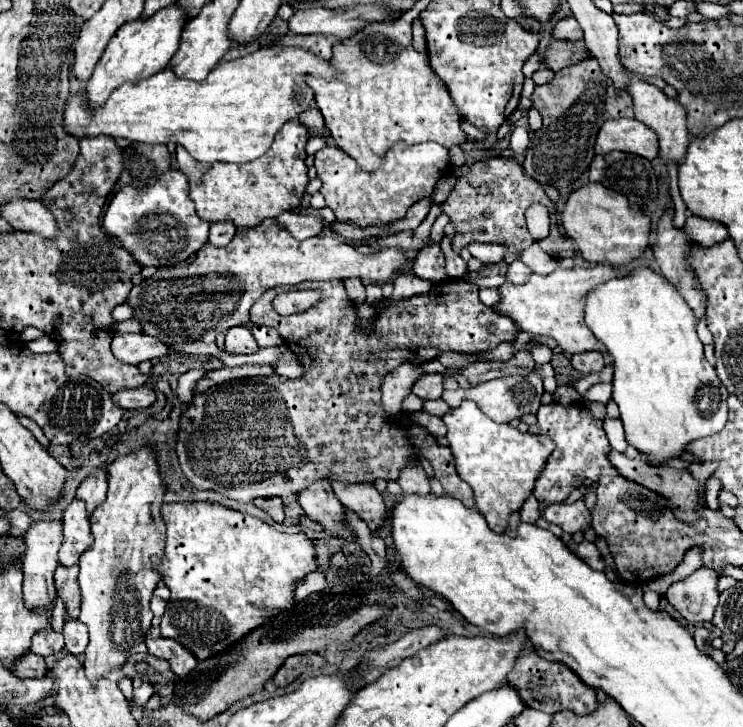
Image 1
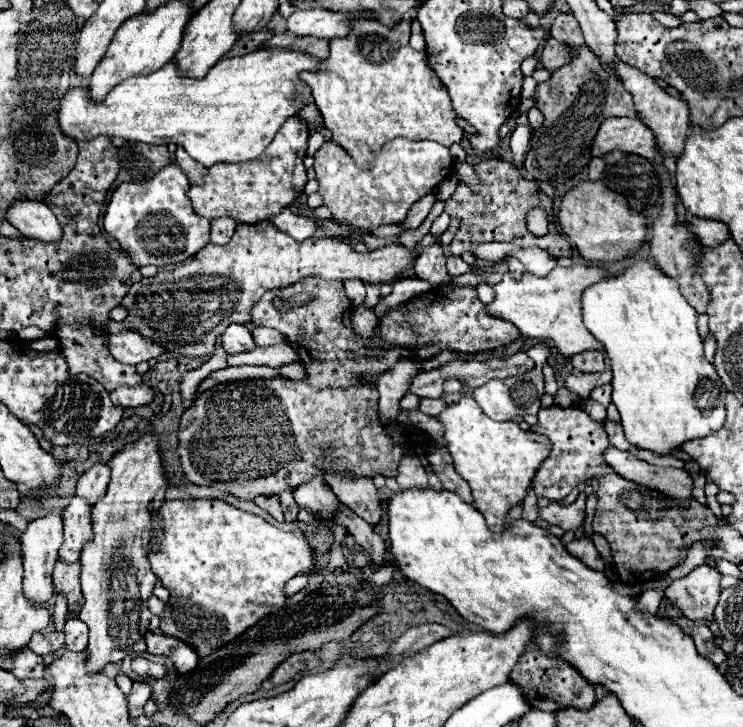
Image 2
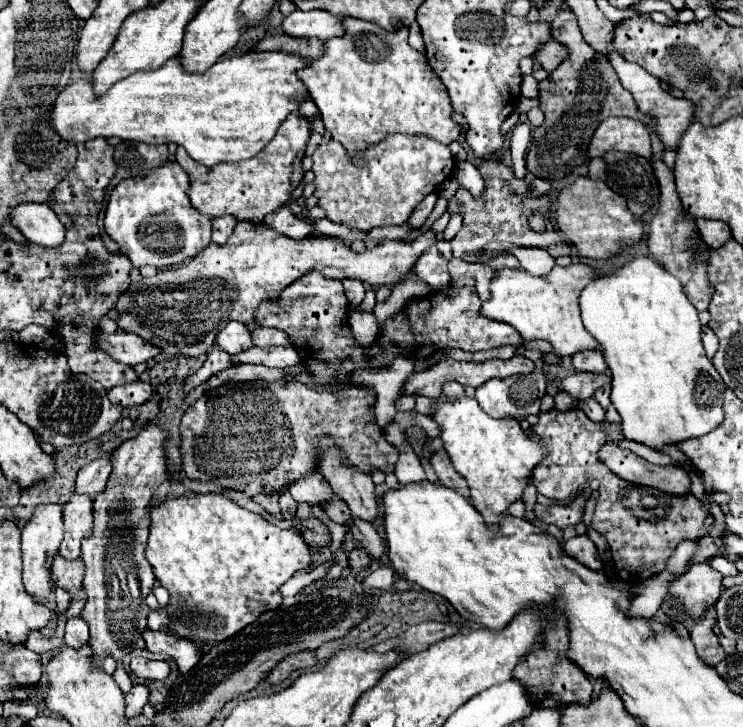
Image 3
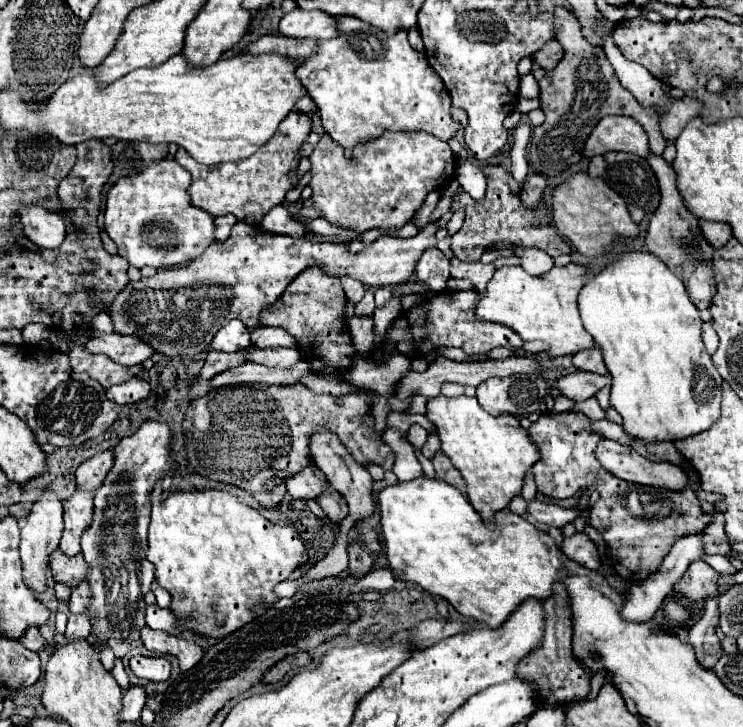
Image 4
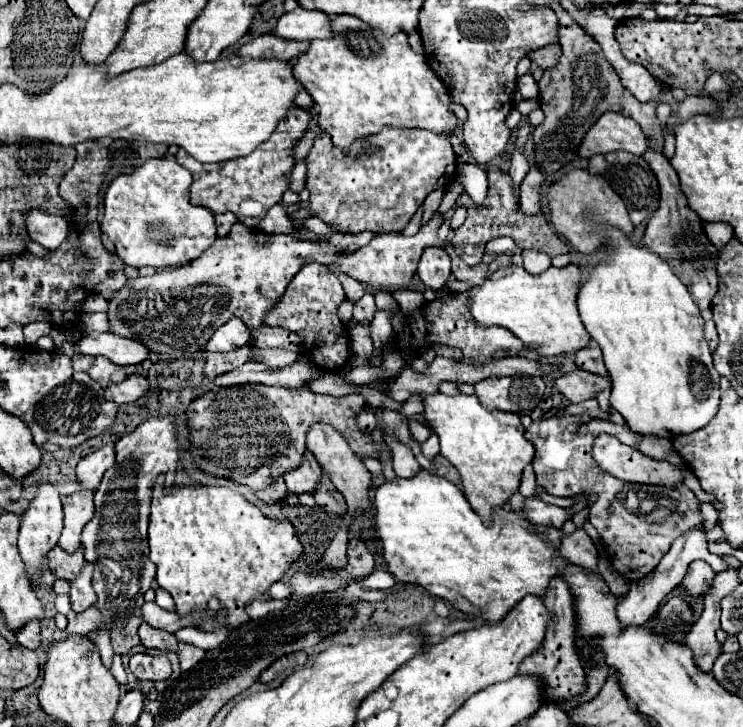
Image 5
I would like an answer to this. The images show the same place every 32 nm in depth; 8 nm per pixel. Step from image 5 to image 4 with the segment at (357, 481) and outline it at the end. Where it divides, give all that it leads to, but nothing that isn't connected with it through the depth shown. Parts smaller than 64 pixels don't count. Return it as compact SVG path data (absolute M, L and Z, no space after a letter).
M326 428L316 430L310 436L310 454L314 456L314 462L318 464L318 468L324 472L324 476L328 478L328 482L344 496L344 500L348 502L350 508L350 516L352 518L366 518L374 512L374 500L372 500L372 476L368 474L368 470L360 464L352 460L352 454L348 454L348 450L344 448L344 444L340 444L340 438L334 432L328 432Z

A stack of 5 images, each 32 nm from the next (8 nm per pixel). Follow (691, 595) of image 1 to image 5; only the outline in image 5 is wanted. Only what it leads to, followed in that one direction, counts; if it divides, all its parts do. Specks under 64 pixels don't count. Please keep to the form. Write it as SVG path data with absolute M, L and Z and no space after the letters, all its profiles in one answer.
M694 560L682 580L682 586L692 596L700 596L700 594L706 594L712 580L714 580L714 570L710 568L710 564L704 564L704 560Z

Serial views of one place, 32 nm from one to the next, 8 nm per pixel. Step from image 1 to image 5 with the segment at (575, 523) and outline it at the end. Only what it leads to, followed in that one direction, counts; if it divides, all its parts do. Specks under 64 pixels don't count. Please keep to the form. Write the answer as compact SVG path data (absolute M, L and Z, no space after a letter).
M538 496L524 500L524 514L534 526L542 524L542 526L554 526L554 528L562 528L562 524L570 518L570 514L566 514L562 508L544 504Z

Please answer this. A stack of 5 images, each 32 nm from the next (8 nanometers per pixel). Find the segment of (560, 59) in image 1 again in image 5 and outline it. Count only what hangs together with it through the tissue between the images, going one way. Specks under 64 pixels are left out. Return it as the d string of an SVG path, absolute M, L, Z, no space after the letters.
M554 42L554 44L548 44L548 46L540 48L540 50L532 50L532 52L528 52L526 58L530 58L534 64L538 64L542 70L546 70L546 68L552 68L552 66L558 64L560 54L562 54L560 44Z

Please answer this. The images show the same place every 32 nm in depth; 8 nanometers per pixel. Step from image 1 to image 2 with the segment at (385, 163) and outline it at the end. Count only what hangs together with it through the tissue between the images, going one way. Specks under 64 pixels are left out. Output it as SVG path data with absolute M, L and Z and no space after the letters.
M392 138L384 148L374 152L374 164L368 170L356 166L340 144L326 140L314 154L314 172L320 184L318 194L324 206L332 212L332 220L344 222L358 230L372 230L382 224L400 224L408 210L436 186L452 170L452 156L446 146L434 140L404 140Z

